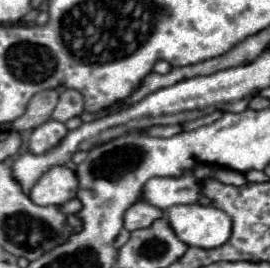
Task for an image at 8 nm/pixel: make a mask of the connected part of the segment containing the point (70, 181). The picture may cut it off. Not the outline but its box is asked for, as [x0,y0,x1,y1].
[29,166,77,206]

